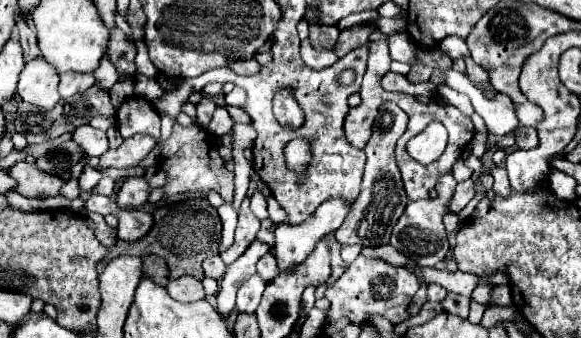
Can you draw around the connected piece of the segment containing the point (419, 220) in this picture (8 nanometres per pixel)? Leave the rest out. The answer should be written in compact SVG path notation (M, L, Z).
M451 172L439 176L437 180L437 198L429 198L429 200L417 200L417 202L409 202L403 216L399 218L397 226L393 228L391 234L391 246L395 246L401 254L409 256L413 262L417 262L419 266L435 266L443 260L445 252L449 250L449 242L447 242L447 234L445 234L445 226L443 226L443 216L449 212L447 210L447 202L453 196L457 182L453 178Z

